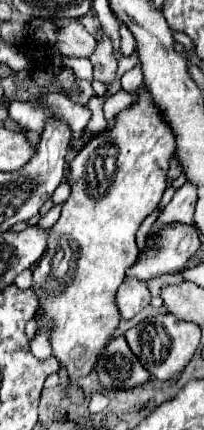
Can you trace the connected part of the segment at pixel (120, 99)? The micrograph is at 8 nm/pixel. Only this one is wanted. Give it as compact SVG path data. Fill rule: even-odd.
M120 90L118 94L112 94L112 96L108 96L108 100L106 100L106 106L104 106L104 118L112 122L112 120L116 118L116 114L118 114L120 110L128 108L128 106L130 106L134 100L136 100L136 96L128 94L128 92L124 92L124 90Z

